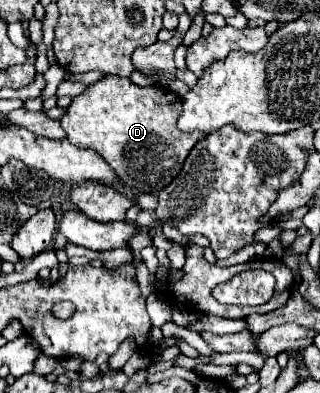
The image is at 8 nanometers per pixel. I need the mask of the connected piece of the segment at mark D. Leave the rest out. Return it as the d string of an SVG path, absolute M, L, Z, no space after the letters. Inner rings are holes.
M106 76L104 80L92 84L84 94L76 96L72 106L68 108L68 114L60 120L62 128L68 134L68 140L78 148L90 148L102 156L108 166L114 170L116 178L130 188L136 188L140 192L158 194L162 192L182 170L190 150L198 144L198 140L204 138L204 134L198 132L182 132L178 130L176 122L182 114L182 98L170 92L168 88L140 88L130 78L120 76Z

